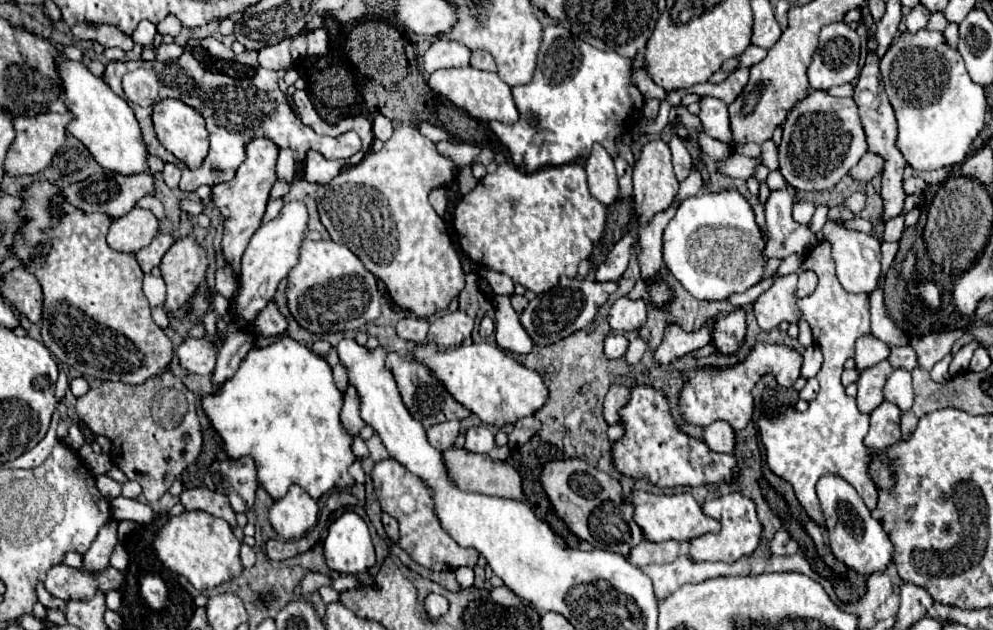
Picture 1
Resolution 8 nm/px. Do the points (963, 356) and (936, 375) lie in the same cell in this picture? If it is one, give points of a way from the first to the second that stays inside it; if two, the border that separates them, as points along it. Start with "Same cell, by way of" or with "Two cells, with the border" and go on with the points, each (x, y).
Two cells, with the border (950, 377), (949, 365), (952, 361), (952, 354)

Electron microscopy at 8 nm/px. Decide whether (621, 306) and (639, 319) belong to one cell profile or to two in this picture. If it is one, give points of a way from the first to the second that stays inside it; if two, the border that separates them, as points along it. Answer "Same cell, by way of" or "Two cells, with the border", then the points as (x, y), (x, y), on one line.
Same cell, by way of (630, 310)

